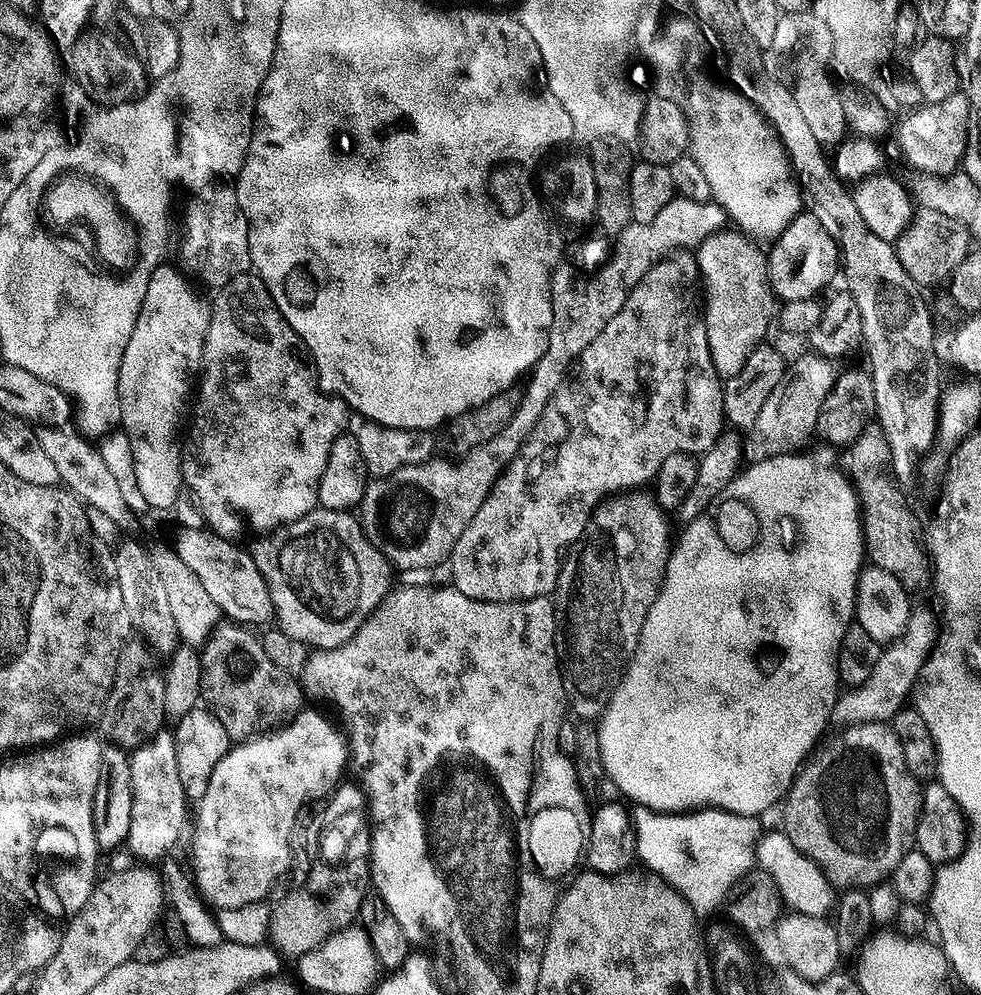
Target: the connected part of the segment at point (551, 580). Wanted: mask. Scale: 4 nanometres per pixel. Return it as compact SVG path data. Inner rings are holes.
M688 250L673 252L671 256L666 256L657 262L642 277L638 286L634 286L634 290L630 290L630 294L626 298L626 306L622 306L622 310L618 310L618 314L614 314L614 318L610 318L610 322L606 322L606 330L602 330L602 334L598 334L598 338L594 338L594 342L590 342L590 346L586 346L574 371L552 395L550 402L542 410L534 430L524 439L524 445L518 450L518 454L504 467L503 474L494 482L490 494L486 494L486 502L482 502L482 506L478 506L478 514L474 514L474 518L470 518L470 526L466 526L466 530L462 530L462 538L458 538L458 542L452 548L451 583L458 590L462 590L462 594L466 594L466 598L510 604L514 600L533 600L539 596L555 593L560 582L562 561L565 559L565 557L563 558L564 551L572 543L575 545L585 535L593 512L605 500L621 490L628 490L633 486L644 486L647 480L655 481L662 462L666 462L666 458L670 458L670 454L682 454L683 452L703 454L716 445L717 438L726 428L724 384L721 376L714 370L714 362L710 358L710 342L706 338L702 296L698 291L700 283L700 267L695 255Z

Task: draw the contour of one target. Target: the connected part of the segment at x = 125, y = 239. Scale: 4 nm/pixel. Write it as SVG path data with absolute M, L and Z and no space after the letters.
M67 165L65 168L57 169L57 171L53 173L53 176L45 181L42 192L41 201L38 202L36 208L38 216L35 222L39 229L47 235L48 239L53 241L55 246L58 246L58 251L60 251L63 258L67 258L68 260L78 258L78 262L81 264L85 264L85 266L90 265L96 272L106 274L106 276L111 279L128 279L128 276L131 276L142 254L142 233L139 231L138 226L135 225L135 216L132 216L131 212L127 212L127 209L124 208L124 201L120 200L120 197L117 196L116 189L107 185L107 180L104 179L104 177L101 177L99 173L92 172L91 169L81 168L79 165Z

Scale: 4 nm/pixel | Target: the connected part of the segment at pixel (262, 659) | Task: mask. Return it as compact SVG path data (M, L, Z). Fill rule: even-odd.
M224 622L213 631L211 639L206 644L207 650L218 652L212 661L203 665L200 691L203 703L226 726L229 737L233 741L243 742L251 740L257 734L263 734L277 726L283 725L301 711L306 700L302 691L302 684L291 675L291 671L274 666L270 658L260 646L250 646L248 642L242 644L246 650L246 658L230 660L232 640L248 640L253 633L247 627L235 622ZM242 674L242 676L240 676Z

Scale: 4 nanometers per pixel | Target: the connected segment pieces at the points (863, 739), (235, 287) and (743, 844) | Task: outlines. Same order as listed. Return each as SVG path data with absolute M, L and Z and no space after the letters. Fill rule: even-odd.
M884 722L851 725L845 731L848 733L844 736L840 765L829 770L828 777L813 796L804 796L788 808L788 840L803 856L809 856L820 867L828 883L836 890L868 890L887 881L902 858L913 851L918 840L916 825L920 823L922 811L922 784L906 766L899 731L888 726Z
M245 274L234 278L225 288L219 289L215 293L216 301L213 299L210 304L212 321L209 322L206 328L206 338L204 339L204 359L202 361L202 371L198 376L198 395L195 397L194 407L190 412L190 420L192 416L192 433L189 436L187 433L186 443L182 448L180 469L184 475L183 487L186 489L187 495L188 492L192 495L192 500L196 503L201 518L208 523L205 525L216 535L225 538L236 538L236 535L239 534L240 516L245 516L248 519L250 527L257 528L260 532L272 532L275 528L282 527L283 524L292 524L295 520L297 522L303 521L306 514L316 511L318 507L318 486L320 485L322 472L326 470L326 460L330 458L330 448L334 446L334 442L339 436L345 435L347 428L344 427L348 424L347 406L338 397L327 396L316 385L316 376L312 373L313 365L310 363L309 357L302 351L300 338L291 324L288 323L285 313L283 311L280 313L279 306L272 301L271 294L273 295L269 285L265 284L255 274Z
M641 807L635 811L631 813L636 838L635 859L641 860L651 875L660 877L671 886L691 906L693 912L703 914L714 911L723 902L724 895L732 887L735 889L749 875L748 871L753 871L756 841L762 832L761 821L757 817L739 816L733 812L724 812L721 808L701 808L683 814L652 812L649 808Z

